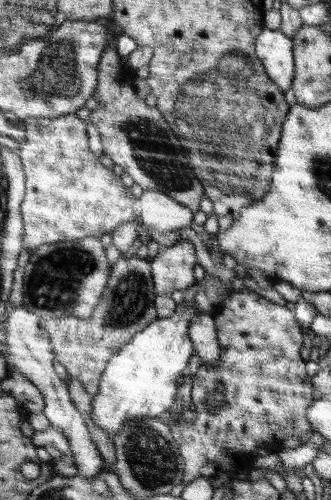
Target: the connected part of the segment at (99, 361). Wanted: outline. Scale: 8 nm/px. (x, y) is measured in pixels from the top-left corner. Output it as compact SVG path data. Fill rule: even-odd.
M122 256L110 267L106 289L87 321L72 316L48 319L51 341L55 341L55 354L70 379L78 379L92 396L97 394L100 377L109 358L158 318L154 306L156 294L150 259Z

